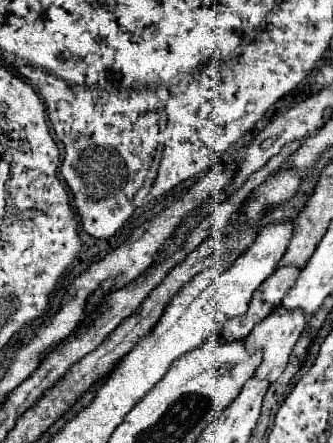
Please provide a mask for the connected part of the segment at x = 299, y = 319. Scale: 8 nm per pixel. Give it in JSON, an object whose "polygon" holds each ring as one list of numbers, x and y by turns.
{"polygon":[[279,305,277,309,273,309,273,313,269,317,265,317,255,329,253,333,249,333,245,337,245,343,247,343,247,349,249,351,255,351,255,349,263,349,263,363,257,367,255,371,255,377,261,377,261,379,267,379,267,381,277,381,277,377,283,373,287,361,289,361,289,355,299,339,299,335,303,333,307,325,307,317,305,313,301,313,301,309,285,309,283,305]]}

